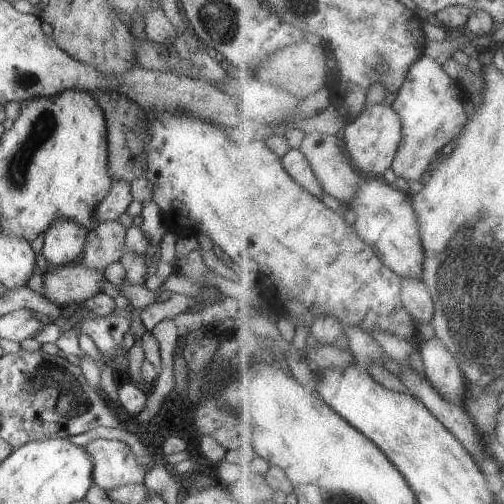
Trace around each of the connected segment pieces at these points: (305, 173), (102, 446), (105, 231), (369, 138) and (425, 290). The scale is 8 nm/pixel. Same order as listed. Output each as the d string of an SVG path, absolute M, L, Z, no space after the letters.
M282 149L284 166L302 186L317 197L324 196L324 185L319 174L314 170L308 155L299 149Z
M94 439L82 447L93 460L93 484L105 491L143 482L146 471L138 464L131 448L117 439Z
M104 221L94 227L87 234L81 265L104 270L112 261L119 261L124 254L125 233L126 228L120 221Z
M377 104L368 107L355 120L350 121L345 130L348 154L366 177L384 177L393 168L404 140L402 115L393 105Z
M404 279L403 299L419 324L424 323L432 326L437 306L428 283L420 279Z

